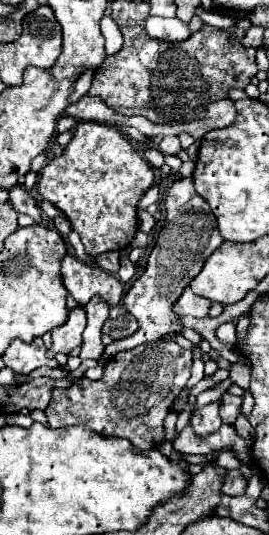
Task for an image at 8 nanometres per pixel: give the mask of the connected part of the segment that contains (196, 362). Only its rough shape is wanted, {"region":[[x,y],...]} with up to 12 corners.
{"region":[[195,345],[193,349],[193,369],[189,377],[187,391],[205,377],[201,361]]}

